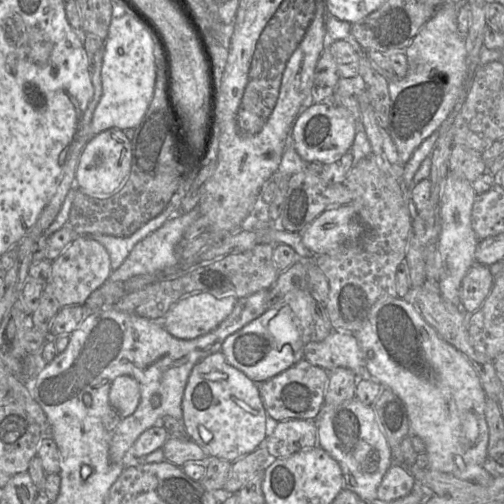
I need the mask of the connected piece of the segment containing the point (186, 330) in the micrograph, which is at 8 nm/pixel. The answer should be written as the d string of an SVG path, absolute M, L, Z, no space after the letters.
M200 293L181 298L165 314L162 326L174 337L193 339L215 329L232 312L237 298L216 298L210 293Z

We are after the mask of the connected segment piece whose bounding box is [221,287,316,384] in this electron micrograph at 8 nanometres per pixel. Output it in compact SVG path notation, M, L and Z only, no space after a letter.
M307 287L287 293L261 316L224 340L221 352L226 361L257 384L288 369L304 358L303 346L311 341L315 302L314 296Z

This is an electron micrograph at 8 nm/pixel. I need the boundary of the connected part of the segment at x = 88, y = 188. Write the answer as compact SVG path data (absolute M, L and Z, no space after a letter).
M109 128L95 135L84 147L76 170L76 187L89 195L112 195L128 177L132 163L132 142L124 131Z

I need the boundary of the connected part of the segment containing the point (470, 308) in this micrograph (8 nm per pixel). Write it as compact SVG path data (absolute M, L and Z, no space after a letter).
M475 263L462 279L459 304L466 314L472 314L483 304L494 285L489 267Z

